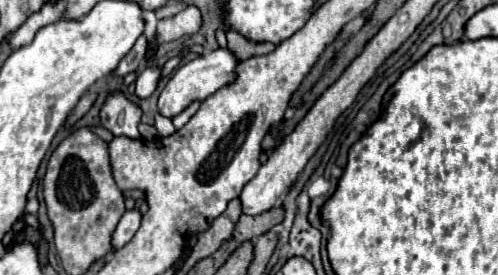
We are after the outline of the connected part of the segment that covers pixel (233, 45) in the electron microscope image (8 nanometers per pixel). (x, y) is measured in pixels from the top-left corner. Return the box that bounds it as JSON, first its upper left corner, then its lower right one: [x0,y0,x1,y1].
[226,30,276,62]

